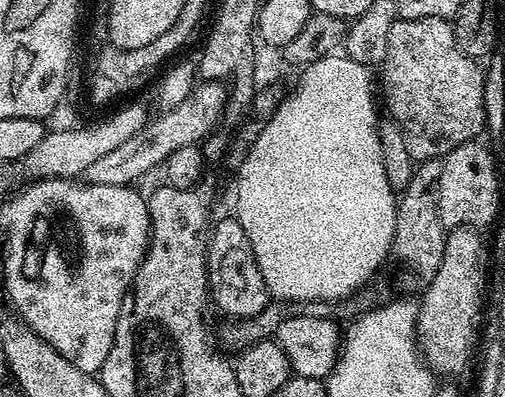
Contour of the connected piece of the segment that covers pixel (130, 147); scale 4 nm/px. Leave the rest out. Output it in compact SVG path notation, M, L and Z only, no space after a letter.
M197 82L190 97L186 97L182 105L163 110L157 119L156 116L149 118L148 124L134 137L130 137L123 145L118 145L101 159L89 164L83 171L83 180L92 184L131 186L154 167L164 165L176 149L203 144L219 128L216 126L219 125L220 118L225 118L229 94L229 88L223 82Z

